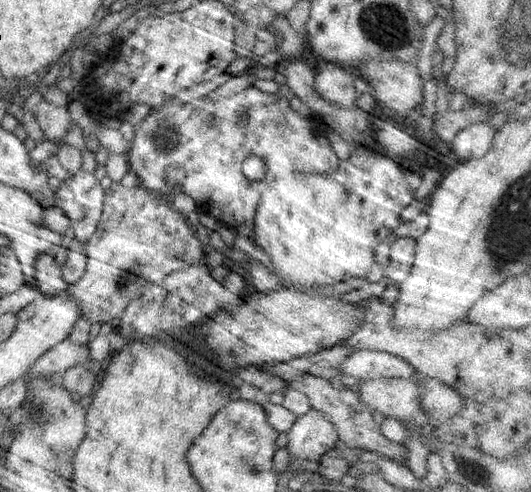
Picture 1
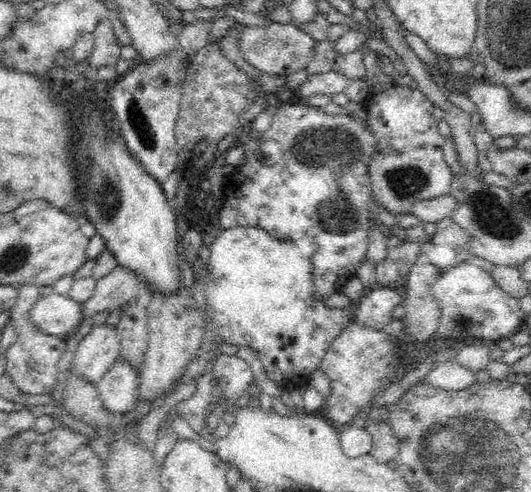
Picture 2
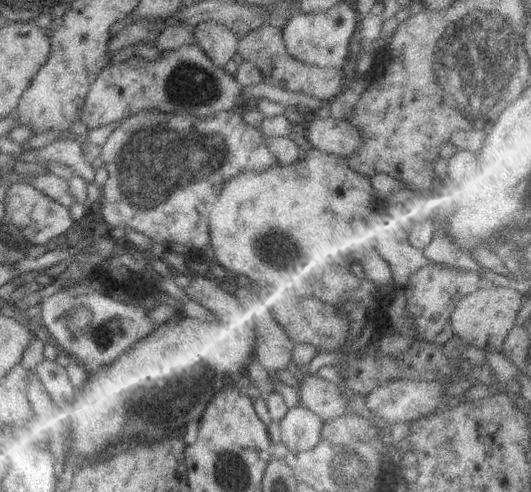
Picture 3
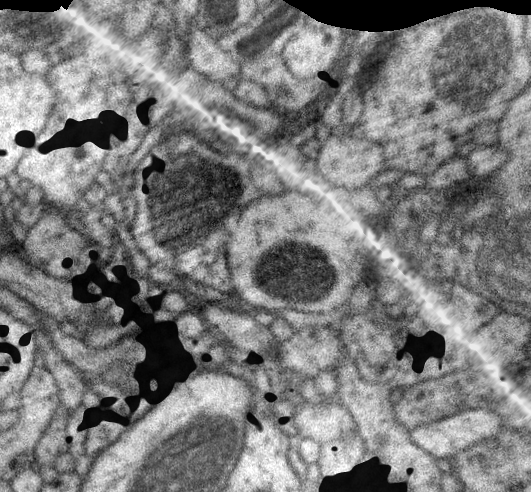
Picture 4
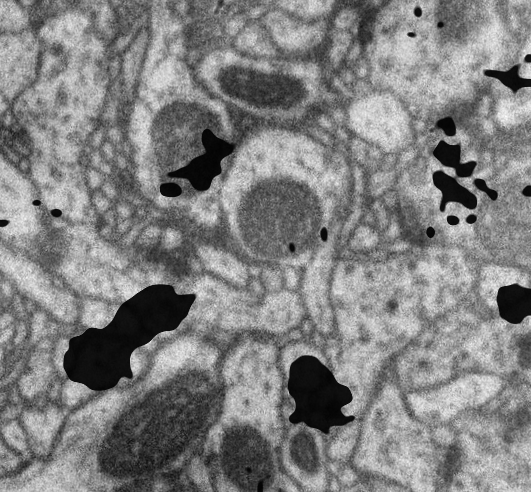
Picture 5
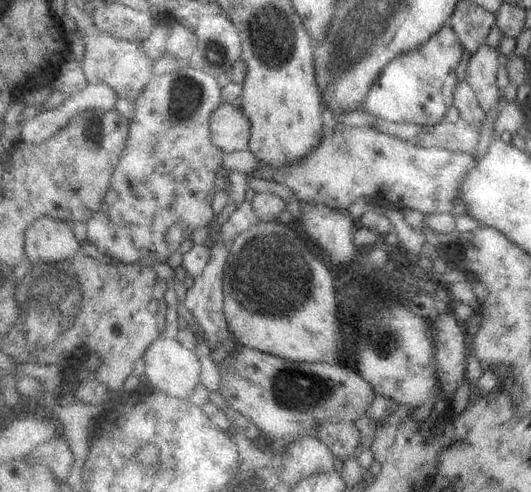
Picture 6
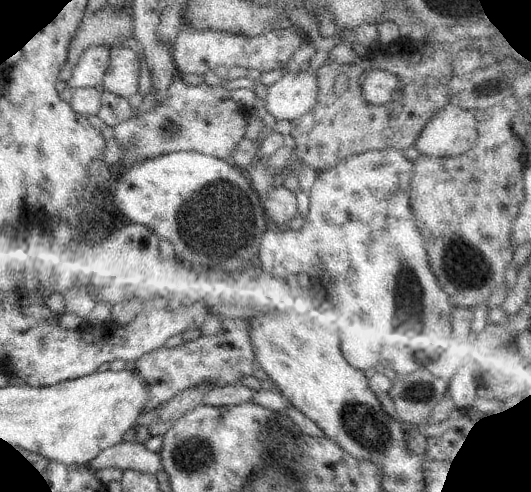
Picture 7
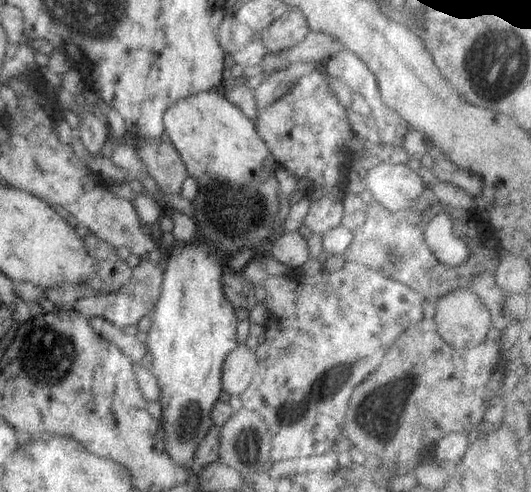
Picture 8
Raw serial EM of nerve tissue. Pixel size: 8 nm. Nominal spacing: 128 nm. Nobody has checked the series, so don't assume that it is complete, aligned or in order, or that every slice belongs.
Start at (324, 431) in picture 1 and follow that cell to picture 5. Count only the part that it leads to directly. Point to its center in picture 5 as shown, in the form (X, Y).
(380, 307)

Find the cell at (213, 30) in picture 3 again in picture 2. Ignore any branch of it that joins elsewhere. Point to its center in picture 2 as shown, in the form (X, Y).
(432, 211)

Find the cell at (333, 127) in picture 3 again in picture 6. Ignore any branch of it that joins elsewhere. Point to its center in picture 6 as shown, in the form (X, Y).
(166, 364)

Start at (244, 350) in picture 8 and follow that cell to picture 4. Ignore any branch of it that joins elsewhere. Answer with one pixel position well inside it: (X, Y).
(321, 423)

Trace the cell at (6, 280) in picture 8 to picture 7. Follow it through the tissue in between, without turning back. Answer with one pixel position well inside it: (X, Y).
(124, 455)

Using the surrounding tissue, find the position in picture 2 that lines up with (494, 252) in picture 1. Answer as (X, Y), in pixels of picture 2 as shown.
(246, 468)

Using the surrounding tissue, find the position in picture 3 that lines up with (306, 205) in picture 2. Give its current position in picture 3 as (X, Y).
(197, 188)

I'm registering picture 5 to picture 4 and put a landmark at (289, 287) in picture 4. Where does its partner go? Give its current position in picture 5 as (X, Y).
(281, 244)

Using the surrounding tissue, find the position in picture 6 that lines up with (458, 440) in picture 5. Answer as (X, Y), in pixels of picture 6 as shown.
(58, 77)

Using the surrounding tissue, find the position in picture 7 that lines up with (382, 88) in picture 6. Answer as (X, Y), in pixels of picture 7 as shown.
(238, 432)

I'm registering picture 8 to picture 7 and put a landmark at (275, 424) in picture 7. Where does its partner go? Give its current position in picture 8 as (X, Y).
(121, 383)

